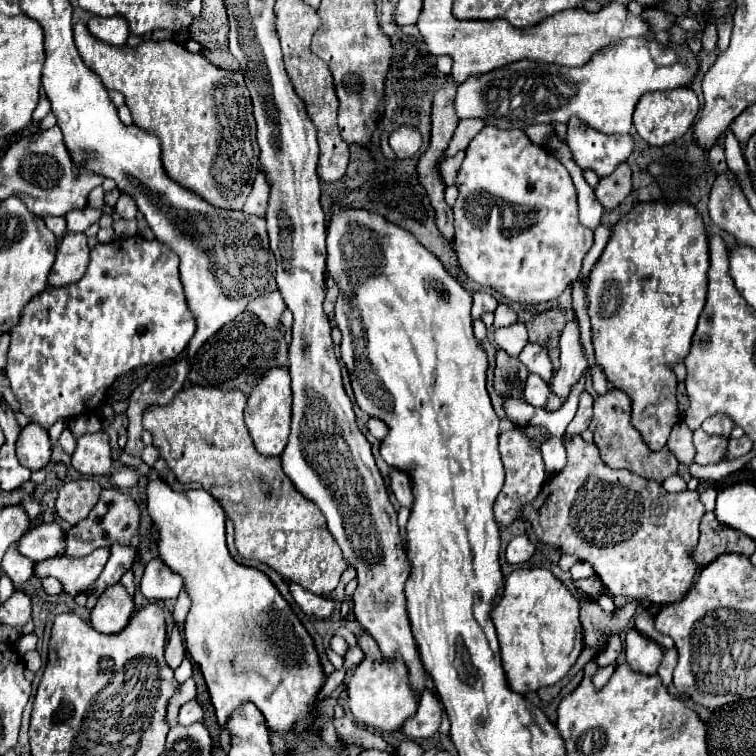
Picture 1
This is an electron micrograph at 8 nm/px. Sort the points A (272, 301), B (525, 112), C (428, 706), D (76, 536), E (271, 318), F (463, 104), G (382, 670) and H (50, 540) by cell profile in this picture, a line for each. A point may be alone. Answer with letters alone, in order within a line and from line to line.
A E
B F
C
D
G
H

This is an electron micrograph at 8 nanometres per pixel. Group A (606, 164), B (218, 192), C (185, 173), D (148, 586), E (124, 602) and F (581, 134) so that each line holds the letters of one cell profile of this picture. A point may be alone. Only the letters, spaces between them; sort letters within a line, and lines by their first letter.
A F
B C
D
E

